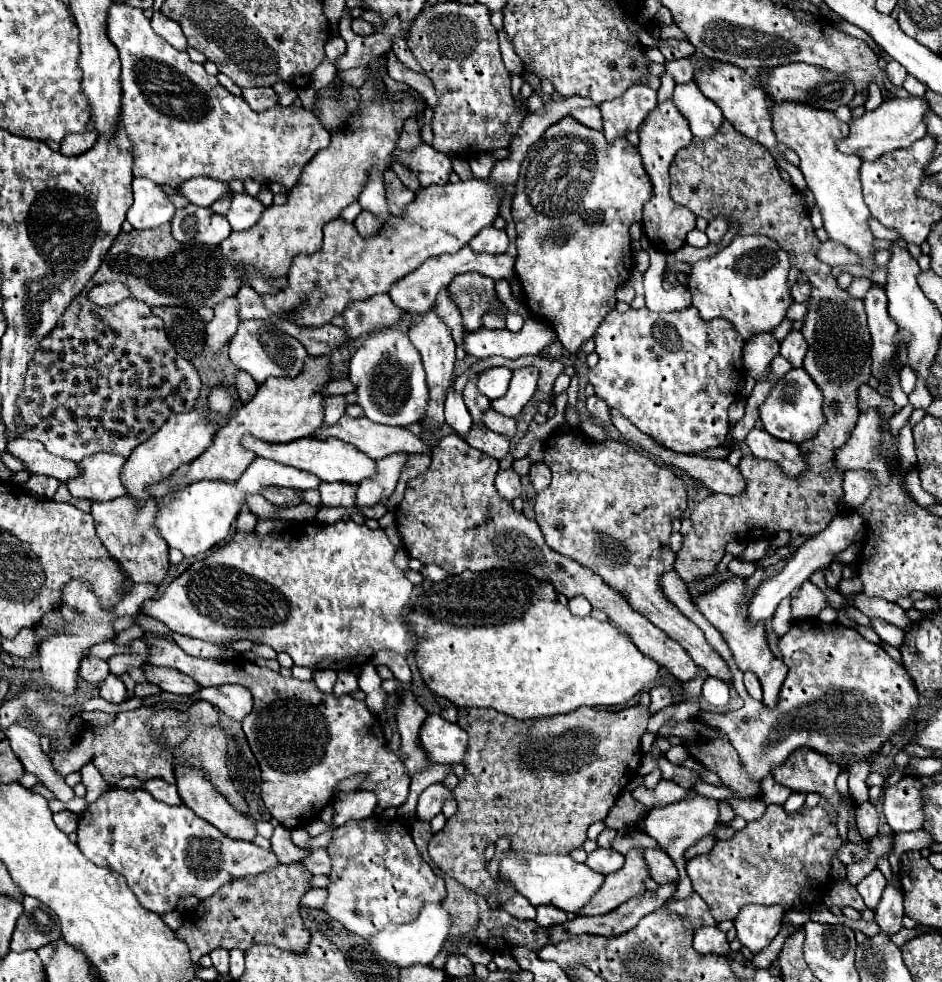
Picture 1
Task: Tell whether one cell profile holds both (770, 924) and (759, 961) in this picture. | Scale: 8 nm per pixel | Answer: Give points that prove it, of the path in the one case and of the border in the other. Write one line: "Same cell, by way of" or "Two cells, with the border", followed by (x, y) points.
Two cells, with the border (754, 954), (760, 953), (760, 951), (763, 951), (766, 947), (768, 947), (768, 945), (778, 936), (778, 933), (781, 931), (781, 924), (783, 924)

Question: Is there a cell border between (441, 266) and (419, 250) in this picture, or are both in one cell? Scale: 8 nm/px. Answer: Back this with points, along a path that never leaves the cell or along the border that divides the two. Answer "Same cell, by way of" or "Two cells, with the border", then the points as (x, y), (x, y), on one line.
Two cells, with the border (397, 283), (406, 275), (421, 267), (428, 259), (441, 257), (445, 254), (453, 254), (453, 252), (460, 251), (462, 247), (468, 244)

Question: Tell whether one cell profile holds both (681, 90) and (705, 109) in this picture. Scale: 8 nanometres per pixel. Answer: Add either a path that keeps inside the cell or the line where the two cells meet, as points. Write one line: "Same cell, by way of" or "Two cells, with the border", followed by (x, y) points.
Same cell, by way of (692, 103)

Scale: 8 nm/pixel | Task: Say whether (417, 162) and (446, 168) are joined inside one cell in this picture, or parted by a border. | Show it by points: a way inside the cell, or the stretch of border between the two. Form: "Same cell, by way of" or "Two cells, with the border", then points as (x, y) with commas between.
Same cell, by way of (430, 167)

